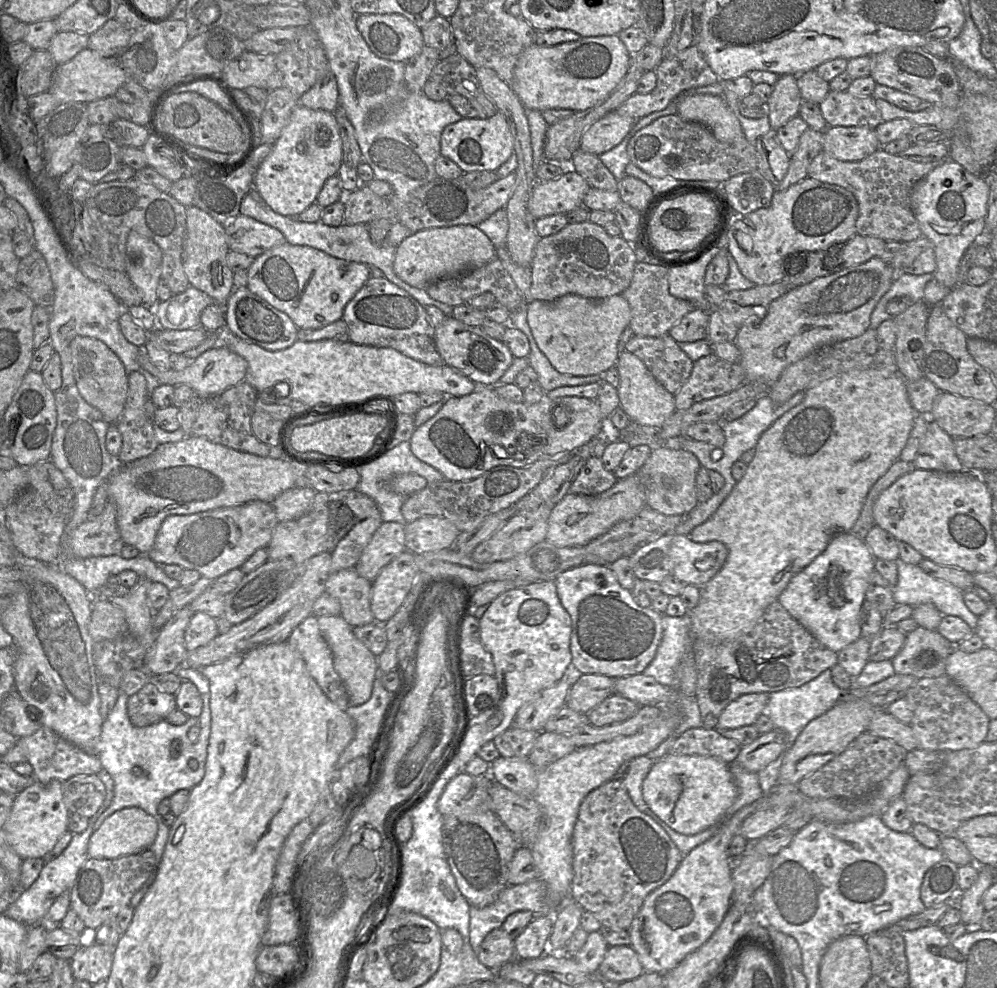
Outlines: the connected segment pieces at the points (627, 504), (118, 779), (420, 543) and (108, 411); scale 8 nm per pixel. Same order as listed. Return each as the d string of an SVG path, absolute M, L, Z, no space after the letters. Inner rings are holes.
M636 474L618 480L609 490L597 495L568 493L553 507L546 540L557 547L582 546L603 535L621 521L635 517L646 506L645 487Z
M186 665L179 666L175 674L182 681L192 682L198 689L203 700L202 712L198 718L188 717L182 725L172 725L165 719L144 727L134 726L127 714L126 694L120 693L115 706L104 720L101 730L98 757L102 768L104 768L114 781L114 797L109 807L98 817L93 825L93 832L114 812L127 807L139 807L152 815L157 824L158 831L153 844L149 847L155 855L155 866L147 881L133 895L130 900L130 906L135 908L150 886L153 884L162 855L169 836L169 827L162 820L162 815L158 813L157 807L164 798L170 798L175 792L181 789L191 790L201 782L205 775L205 764L207 759L207 749L211 731L211 711L210 711L210 691L209 681L196 668L190 668ZM199 725L200 735L196 742L191 742L187 738L188 730ZM173 741L179 741L180 751L176 758L171 755L171 744ZM196 759L198 768L192 770L188 767L188 761Z
M422 516L404 527L405 548L413 554L448 549L460 533L449 520L438 516Z
M76 336L70 342L73 374L81 396L103 414L105 420L117 424L128 395L128 373L119 357L101 340Z

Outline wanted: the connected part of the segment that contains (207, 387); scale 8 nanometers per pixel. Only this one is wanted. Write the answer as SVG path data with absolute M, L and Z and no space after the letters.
M221 344L202 353L199 357L194 359L191 365L179 371L174 369L165 370L158 368L152 363L147 352L144 350L144 347L139 348L141 350L138 355L138 363L142 368L155 376L159 380L160 384L173 386L180 384L188 385L203 400L220 394L226 389L245 381L248 370L248 362L243 357Z

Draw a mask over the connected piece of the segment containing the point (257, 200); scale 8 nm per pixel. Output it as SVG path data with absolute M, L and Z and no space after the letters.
M253 188L243 197L240 204L239 214L251 217L261 223L278 229L284 235L286 242L290 244L310 246L339 259L364 263L368 266L375 266L384 273L384 277L386 277L393 284L408 292L421 305L423 305L423 307L435 306L438 308L437 302L428 295L426 289L413 287L401 280L395 274L393 264L397 247L386 242L386 238L380 245L374 243L371 239L367 224L348 225L343 223L338 227L333 227L325 225L323 222L321 222L321 220L313 223L302 222L296 217L283 216L274 212L263 201L260 194Z

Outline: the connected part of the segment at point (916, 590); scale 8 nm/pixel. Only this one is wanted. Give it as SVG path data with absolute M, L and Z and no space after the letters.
M895 560L898 580L893 587L896 604L910 605L930 603L942 615L957 616L974 630L978 617L964 604L963 591L925 573L918 565Z

